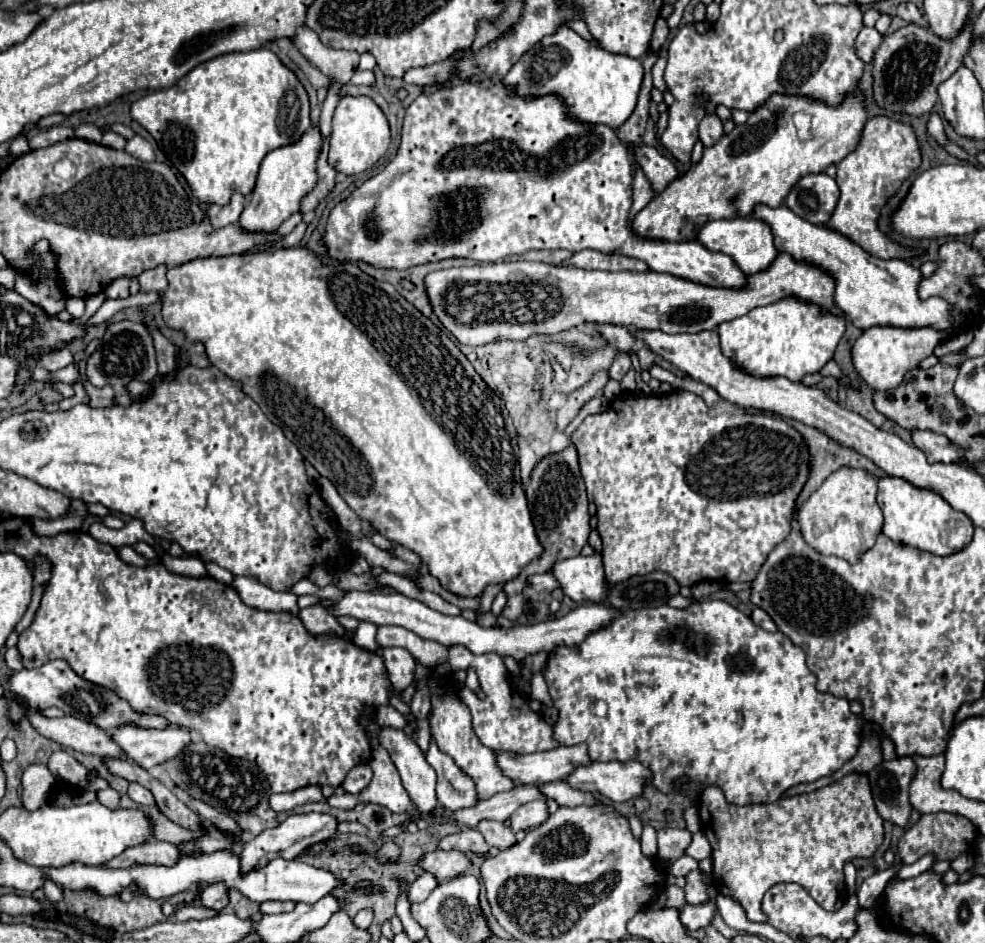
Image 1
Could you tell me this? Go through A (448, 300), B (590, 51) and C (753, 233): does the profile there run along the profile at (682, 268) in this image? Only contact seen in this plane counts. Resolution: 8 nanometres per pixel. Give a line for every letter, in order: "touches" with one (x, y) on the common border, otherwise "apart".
A: touches (698, 281)
B: touches (563, 101)
C: touches (721, 253)

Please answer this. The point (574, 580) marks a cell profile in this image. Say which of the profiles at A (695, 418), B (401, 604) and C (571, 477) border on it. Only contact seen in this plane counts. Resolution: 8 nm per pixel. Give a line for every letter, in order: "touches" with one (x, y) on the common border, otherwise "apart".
A: touches (603, 568)
B: touches (592, 602)
C: touches (564, 558)

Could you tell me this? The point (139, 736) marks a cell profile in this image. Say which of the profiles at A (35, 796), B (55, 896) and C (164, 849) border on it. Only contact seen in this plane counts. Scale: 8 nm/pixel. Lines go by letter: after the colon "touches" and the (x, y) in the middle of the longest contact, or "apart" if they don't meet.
A: apart
B: apart
C: apart

